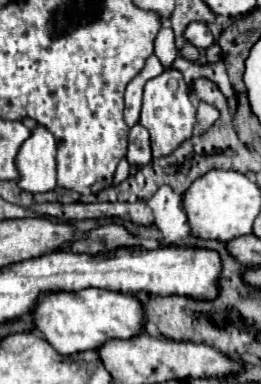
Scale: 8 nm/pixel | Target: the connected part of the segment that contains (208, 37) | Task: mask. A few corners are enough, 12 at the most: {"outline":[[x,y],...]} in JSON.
{"outline":[[204,22],[188,24],[184,38],[198,50],[214,44]]}

